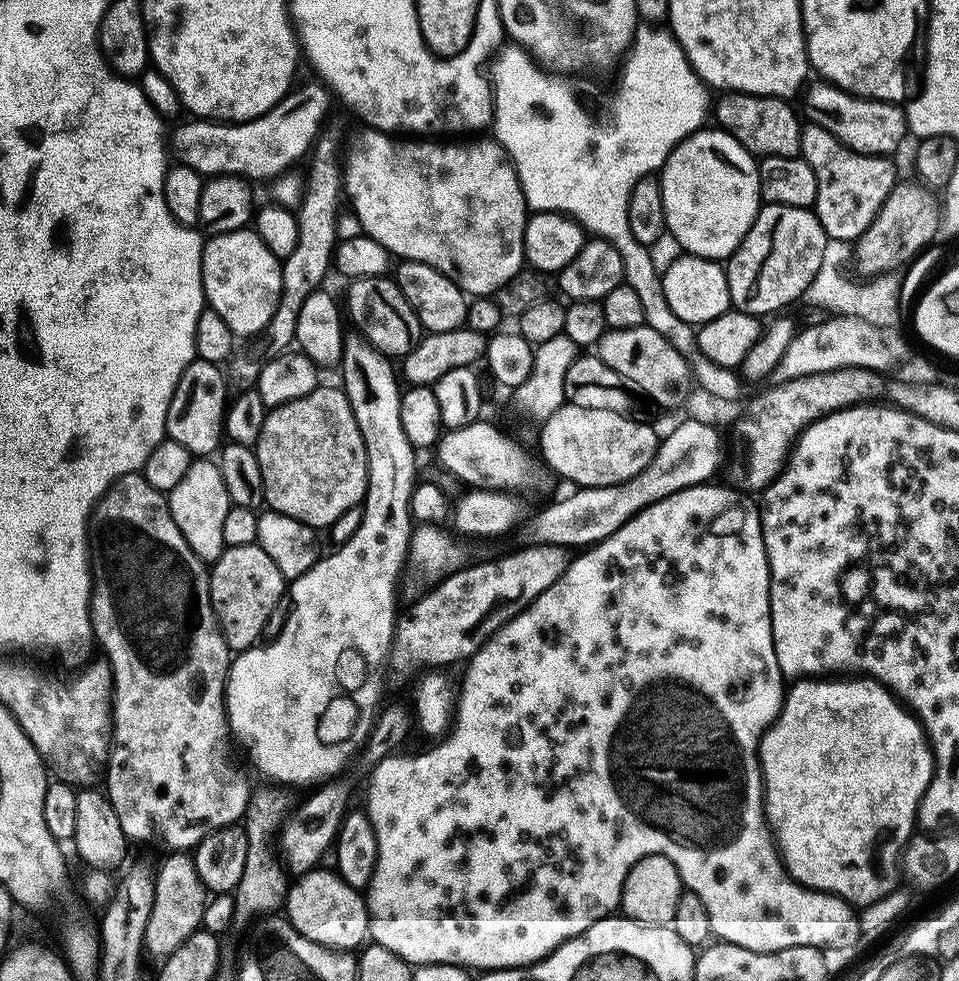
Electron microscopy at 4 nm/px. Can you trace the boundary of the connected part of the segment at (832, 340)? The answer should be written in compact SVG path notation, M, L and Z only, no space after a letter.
M835 315L827 318L824 322L797 331L776 367L774 376L778 382L846 367L866 368L881 374L890 374L896 368L891 375L897 377L900 366L922 364L927 360L910 352L897 327L880 327L856 316Z

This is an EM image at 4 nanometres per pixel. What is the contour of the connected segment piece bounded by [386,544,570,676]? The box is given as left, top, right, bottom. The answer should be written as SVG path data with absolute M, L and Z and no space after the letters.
M528 544L523 546L517 552L508 552L505 554L501 560L484 560L481 564L472 564L467 568L467 566L461 567L459 570L447 575L439 584L427 589L423 593L424 596L421 600L416 600L408 608L408 613L401 615L397 619L394 625L394 635L392 637L392 646L388 649L388 658L386 661L387 667L392 667L392 672L396 676L408 676L411 672L416 672L419 668L434 668L430 670L436 670L439 664L452 664L455 660L461 660L461 662L467 661L469 658L476 655L476 652L484 645L485 640L489 636L493 636L501 626L506 623L506 621L512 619L513 616L518 615L518 613L523 610L523 608L528 607L529 604L533 604L538 598L538 594L542 594L550 586L554 586L554 582L558 582L558 578L561 574L566 571L570 563L570 552L569 549L564 548L561 544Z

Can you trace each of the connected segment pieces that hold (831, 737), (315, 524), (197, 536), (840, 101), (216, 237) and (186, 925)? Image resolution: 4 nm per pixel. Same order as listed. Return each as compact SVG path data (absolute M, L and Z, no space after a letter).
M804 678L796 684L787 689L786 699L784 706L780 710L780 715L777 716L772 727L765 732L764 737L760 739L760 770L764 777L764 811L768 817L768 826L772 829L772 834L776 842L777 849L783 859L784 867L788 870L788 875L793 880L797 880L799 884L804 885L806 888L814 888L817 892L829 892L832 896L841 896L842 899L848 901L853 906L867 906L873 904L876 900L881 900L883 896L887 896L889 892L893 891L897 887L896 876L898 880L898 865L902 860L902 853L904 851L904 845L912 839L914 835L914 829L912 829L912 823L915 825L918 820L918 813L920 811L920 802L924 799L924 791L928 788L928 784L932 780L932 773L934 771L934 757L932 749L924 735L924 730L920 726L919 720L915 715L885 685L871 679L871 678L836 678L833 684L820 684L824 682L817 682L812 678Z
M317 386L310 394L294 398L294 402L275 405L264 420L262 434L258 434L254 451L262 470L264 504L271 511L298 518L298 522L311 528L331 529L336 520L363 501L368 491L366 446L343 387Z
M208 458L193 459L190 470L186 470L182 482L178 482L178 486L167 493L167 498L170 514L174 522L178 522L178 530L182 530L182 538L186 538L190 550L194 550L199 560L217 560L226 547L222 538L222 525L226 523L226 514L230 507L226 482L222 482L219 463Z
M819 82L808 92L808 117L811 123L828 129L848 148L868 156L888 156L906 137L906 112L887 100L866 100L844 92L827 82Z
M251 227L209 235L203 246L200 269L207 307L222 314L226 326L230 326L237 338L261 332L266 322L270 322L282 294L281 261L270 254L266 242L262 242L260 235Z
M176 850L155 869L156 889L154 890L154 906L150 910L150 922L144 935L145 949L159 958L167 958L186 938L190 938L203 925L204 905L210 896L200 881L195 859L183 851Z

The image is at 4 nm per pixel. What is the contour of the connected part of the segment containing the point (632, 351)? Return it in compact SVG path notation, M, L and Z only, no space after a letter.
M647 326L608 328L596 341L594 352L602 362L606 362L606 366L610 366L610 370L618 370L618 374L622 374L622 378L626 378L629 384L641 393L648 392L649 398L664 408L678 407L688 396L688 383L691 385L694 380L682 354L678 354L678 350L674 350L674 346L670 346L670 342L662 338L662 334Z

